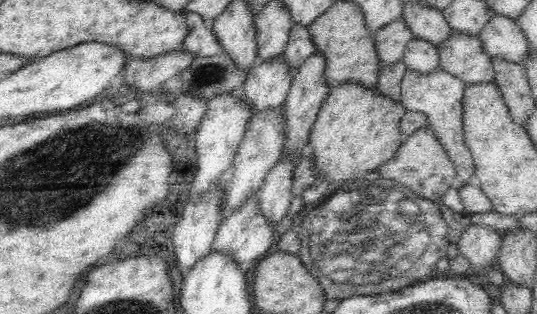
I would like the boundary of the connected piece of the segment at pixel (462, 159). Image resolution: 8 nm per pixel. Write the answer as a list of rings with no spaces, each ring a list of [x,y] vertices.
[[[437,66],[428,73],[419,73],[413,69],[406,69],[403,82],[401,82],[400,102],[406,111],[417,111],[427,115],[427,124],[439,137],[439,143],[445,146],[447,155],[451,157],[453,166],[457,169],[456,185],[467,183],[474,174],[475,163],[472,154],[464,143],[463,130],[463,94],[466,83],[457,75],[441,69]]]

